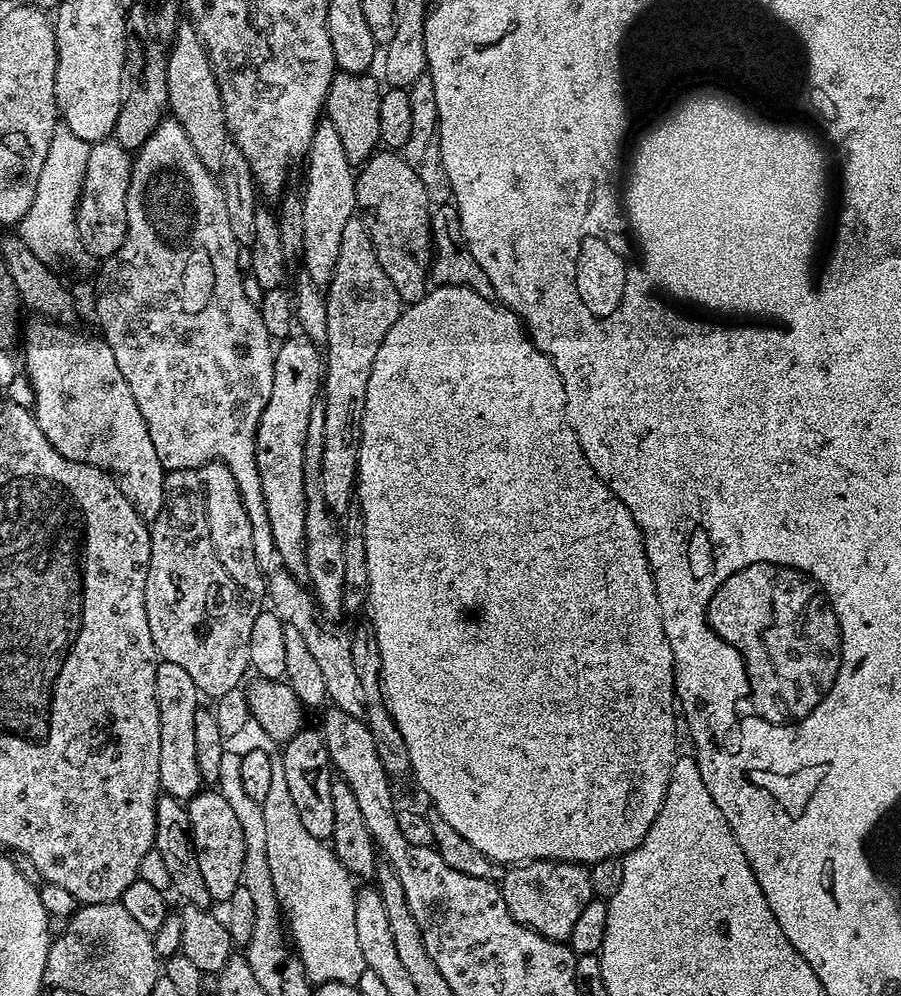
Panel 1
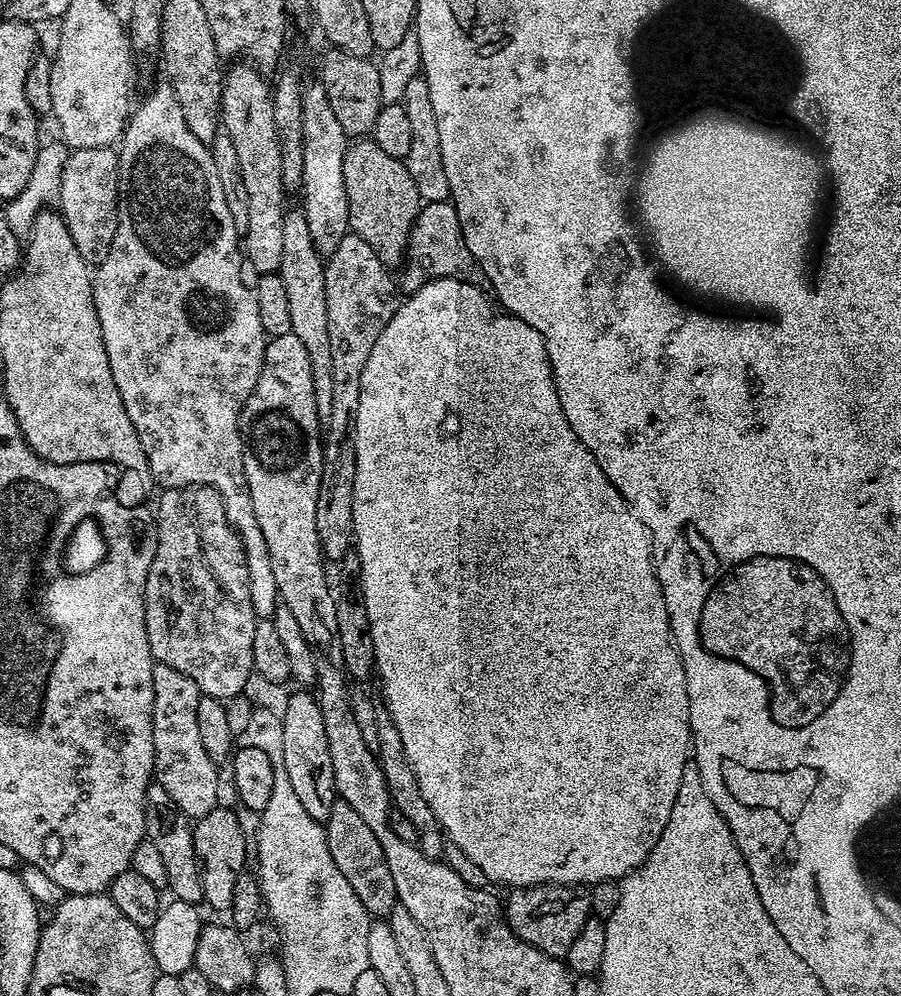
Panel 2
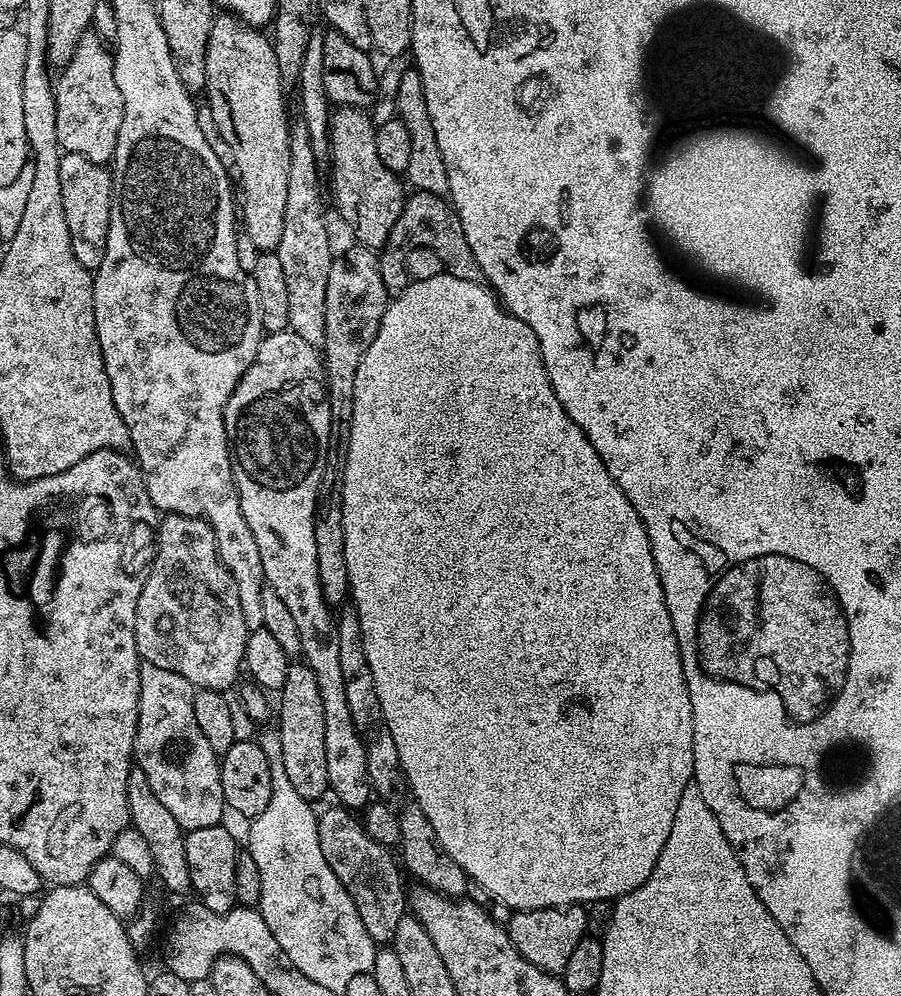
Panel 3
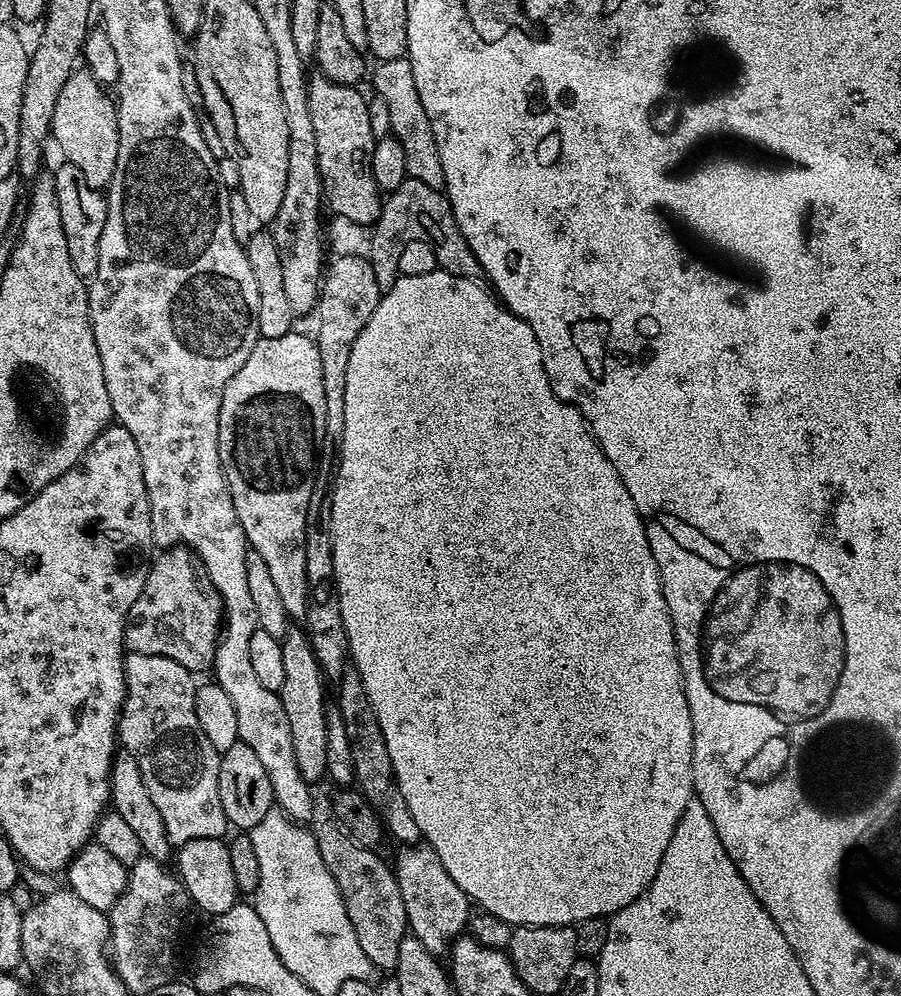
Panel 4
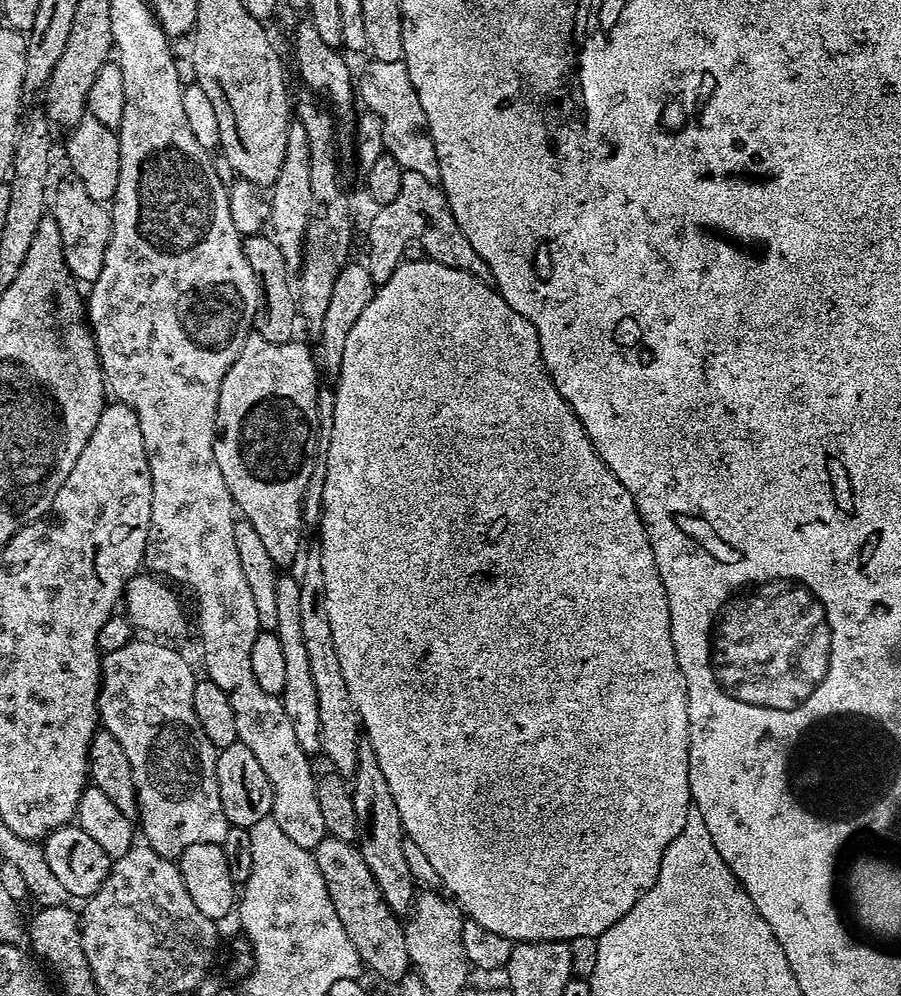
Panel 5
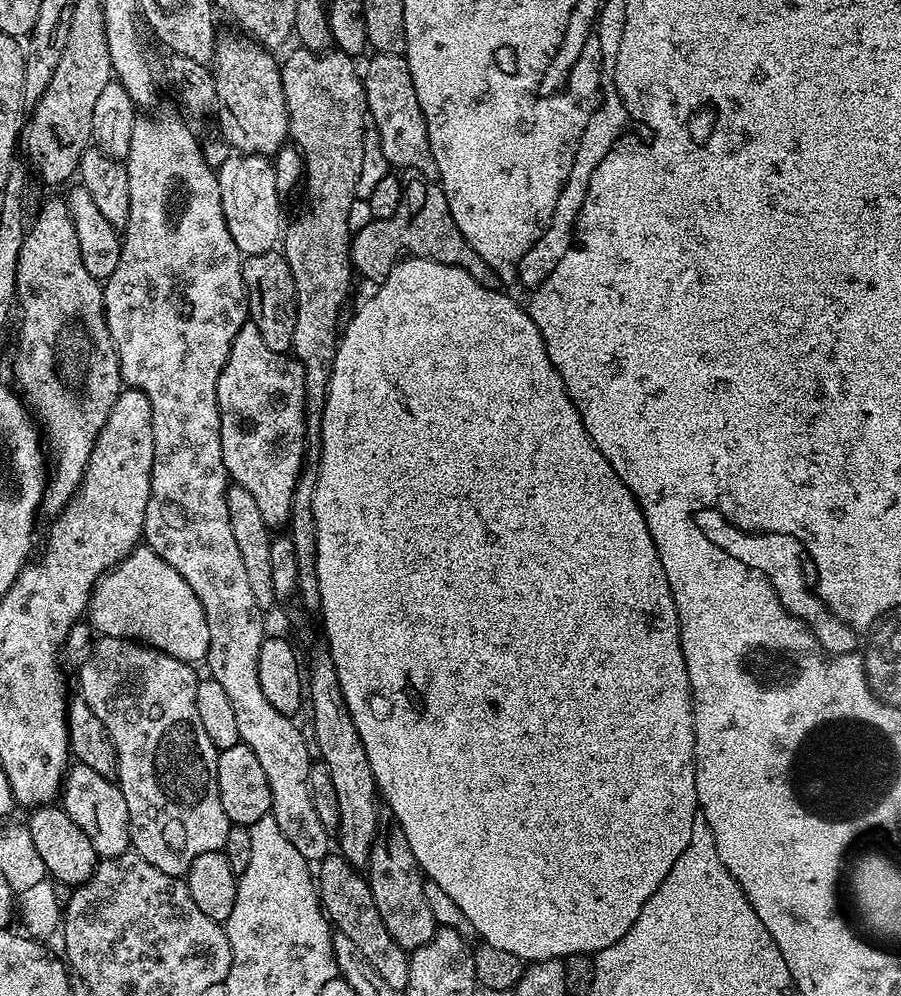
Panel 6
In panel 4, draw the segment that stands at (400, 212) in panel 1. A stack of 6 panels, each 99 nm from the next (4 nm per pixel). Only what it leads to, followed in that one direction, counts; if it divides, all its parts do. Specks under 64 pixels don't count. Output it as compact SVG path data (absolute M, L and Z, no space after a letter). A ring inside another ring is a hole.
M316 74L308 82L310 118L314 118L314 135L318 142L318 170L324 183L324 200L337 216L345 216L351 222L371 226L380 216L382 193L372 173L372 155L378 137L370 130L369 97L360 93L359 87L339 84L321 74Z

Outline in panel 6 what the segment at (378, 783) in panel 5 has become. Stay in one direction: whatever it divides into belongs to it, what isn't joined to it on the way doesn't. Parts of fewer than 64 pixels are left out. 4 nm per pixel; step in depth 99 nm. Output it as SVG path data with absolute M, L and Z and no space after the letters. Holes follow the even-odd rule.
M389 822L385 828L383 825L377 831L376 841L368 859L366 879L374 894L374 906L378 906L378 914L382 914L386 930L390 930L390 938L394 938L398 946L411 950L431 942L438 925L426 902L426 877L421 872L420 863L414 858L414 850L410 850L410 842L406 842L406 834L399 824Z

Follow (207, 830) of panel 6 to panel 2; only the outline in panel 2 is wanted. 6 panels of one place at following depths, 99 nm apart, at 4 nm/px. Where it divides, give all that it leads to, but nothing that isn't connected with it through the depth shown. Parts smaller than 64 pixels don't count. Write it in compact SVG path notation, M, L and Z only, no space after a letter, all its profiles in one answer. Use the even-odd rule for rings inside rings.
M153 663L154 670L154 714L152 715L152 726L154 728L154 773L155 783L162 786L162 790L166 790L166 794L170 794L170 798L174 798L174 806L178 806L178 810L182 810L185 816L189 818L199 818L210 814L210 810L217 807L220 796L220 776L218 766L210 758L210 754L206 754L206 749L202 747L202 737L198 731L198 702L202 695L200 687L194 682L190 682L190 678L186 678L186 674L178 674L178 670L174 670L165 664Z

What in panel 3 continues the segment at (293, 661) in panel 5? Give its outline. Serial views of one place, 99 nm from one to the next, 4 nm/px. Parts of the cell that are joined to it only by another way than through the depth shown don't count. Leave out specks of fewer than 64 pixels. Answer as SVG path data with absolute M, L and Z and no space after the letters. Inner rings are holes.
M303 662L289 663L286 670L286 682L278 689L280 696L280 748L278 755L286 765L286 775L290 778L294 790L302 794L309 802L317 802L325 795L329 795L330 789L326 778L326 722L322 715L322 694L318 694L318 682L314 678L314 670Z

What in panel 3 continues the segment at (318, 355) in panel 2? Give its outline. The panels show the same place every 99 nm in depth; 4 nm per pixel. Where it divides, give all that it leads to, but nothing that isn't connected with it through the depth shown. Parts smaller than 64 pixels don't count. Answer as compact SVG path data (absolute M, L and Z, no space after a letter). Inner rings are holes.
M302 118L288 125L290 134L290 175L286 193L286 219L282 225L282 242L274 251L282 261L282 275L286 278L286 295L290 297L288 328L298 338L323 349L326 338L326 278L334 257L327 246L325 209L320 206L320 168L318 157L311 149L309 130Z

